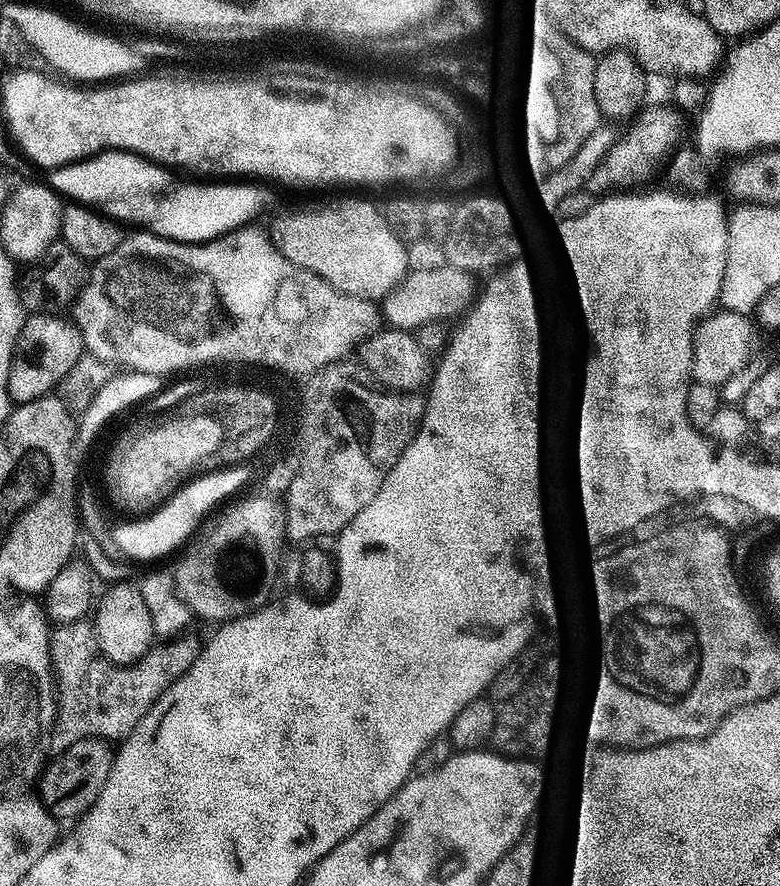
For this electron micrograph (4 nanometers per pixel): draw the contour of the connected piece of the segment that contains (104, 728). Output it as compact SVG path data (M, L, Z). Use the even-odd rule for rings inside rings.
M87 619L53 627L51 633L58 711L50 748L56 754L83 740L123 742L134 726L142 722L150 706L158 702L160 695L174 681L182 678L190 666L194 666L202 647L202 640L198 637L176 634L163 642L153 643L148 652L142 654L142 658L125 666L113 664L100 653L93 625Z

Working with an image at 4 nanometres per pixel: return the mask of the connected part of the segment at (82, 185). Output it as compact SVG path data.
M104 150L92 157L88 157L85 160L76 161L75 164L64 165L60 168L55 168L49 173L50 179L48 179L49 186L54 189L61 197L68 198L71 201L81 203L87 207L96 209L98 212L107 216L109 219L113 219L119 223L126 224L126 222L132 224L130 226L139 226L147 228L157 236L166 237L170 240L186 241L188 243L200 243L202 241L212 240L216 236L222 236L228 231L235 230L243 227L245 224L251 223L250 221L256 214L266 209L272 202L272 194L266 189L269 187L262 186L264 188L258 189L252 182L204 182L208 184L168 184L169 171L161 165L153 164L151 161L145 160L141 156L136 156L131 152L122 152L119 150Z

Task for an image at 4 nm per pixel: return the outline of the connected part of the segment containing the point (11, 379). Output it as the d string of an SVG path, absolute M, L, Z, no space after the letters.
M28 314L16 339L16 349L12 351L12 365L8 375L8 394L16 404L34 402L49 395L70 374L70 370L85 355L84 339L75 323L63 320L60 314Z

